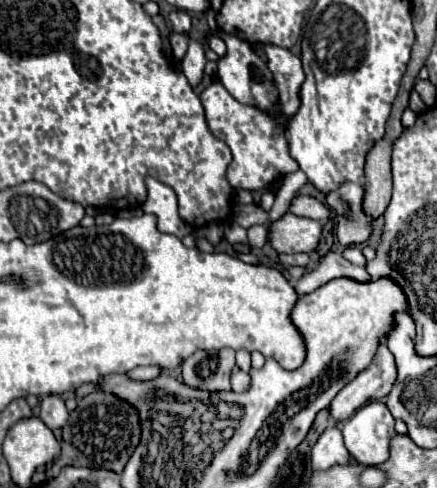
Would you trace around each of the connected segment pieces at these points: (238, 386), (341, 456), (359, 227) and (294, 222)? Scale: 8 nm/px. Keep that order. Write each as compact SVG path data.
M233 371L231 373L231 387L233 391L241 393L241 391L247 391L249 389L249 375L245 371Z
M331 421L331 425L321 433L317 443L313 445L313 469L323 471L333 465L345 465L349 463L349 459L351 455L343 445L341 429L335 421Z
M343 183L337 191L325 195L325 203L337 223L337 239L345 247L365 243L371 235L371 219L361 211L361 199L361 183Z
M285 213L271 225L271 245L277 253L311 253L317 249L323 225L315 219Z

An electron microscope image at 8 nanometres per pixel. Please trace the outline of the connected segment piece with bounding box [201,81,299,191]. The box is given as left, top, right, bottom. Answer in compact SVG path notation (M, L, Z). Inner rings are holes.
M213 81L201 93L201 103L205 107L205 117L211 133L217 139L225 141L233 151L233 161L227 169L227 179L235 189L259 191L299 169L289 155L285 125L275 121L271 115L257 111L255 107L237 103L237 99L231 97L231 93L223 87L221 81Z

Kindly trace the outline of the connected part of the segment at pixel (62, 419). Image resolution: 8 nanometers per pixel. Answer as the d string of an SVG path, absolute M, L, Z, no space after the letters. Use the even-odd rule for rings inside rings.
M47 395L41 399L41 421L49 429L61 429L67 423L67 407L59 395Z

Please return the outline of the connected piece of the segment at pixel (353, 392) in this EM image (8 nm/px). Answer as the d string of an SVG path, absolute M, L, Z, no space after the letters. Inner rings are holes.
M381 341L369 367L363 369L335 395L331 403L331 417L337 423L349 419L361 405L389 395L395 379L397 379L395 357L389 351L389 347Z

